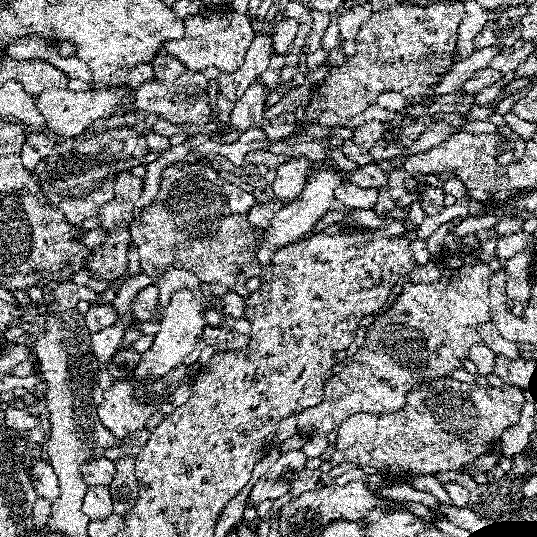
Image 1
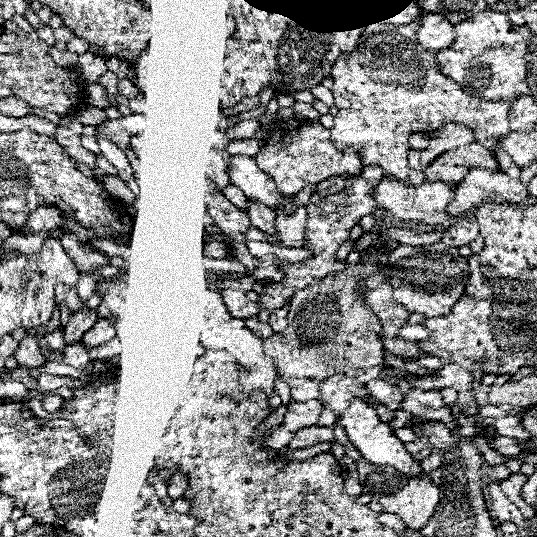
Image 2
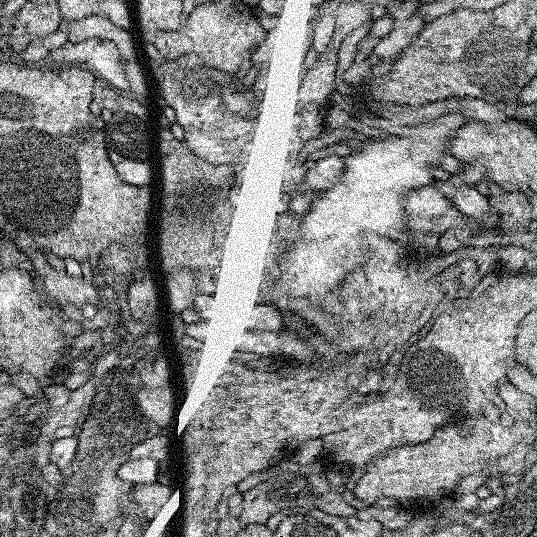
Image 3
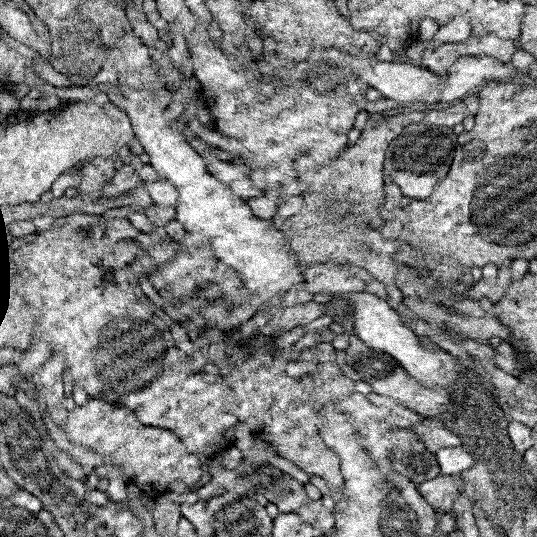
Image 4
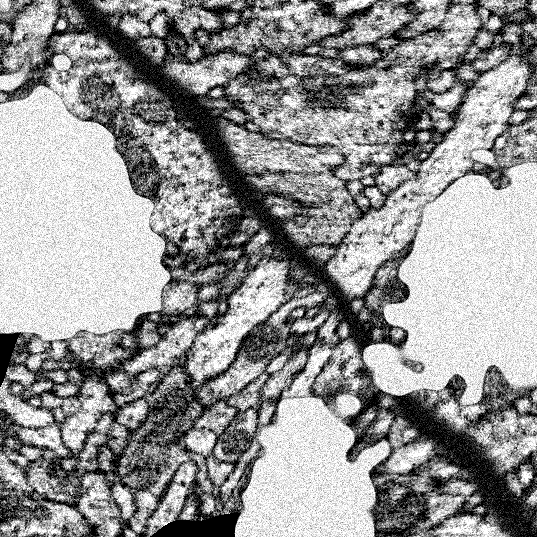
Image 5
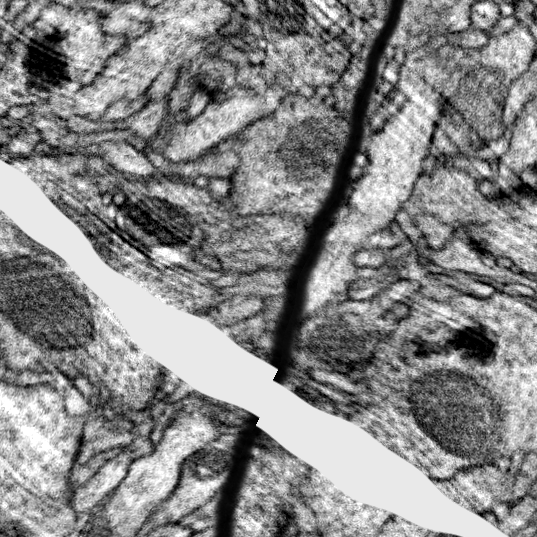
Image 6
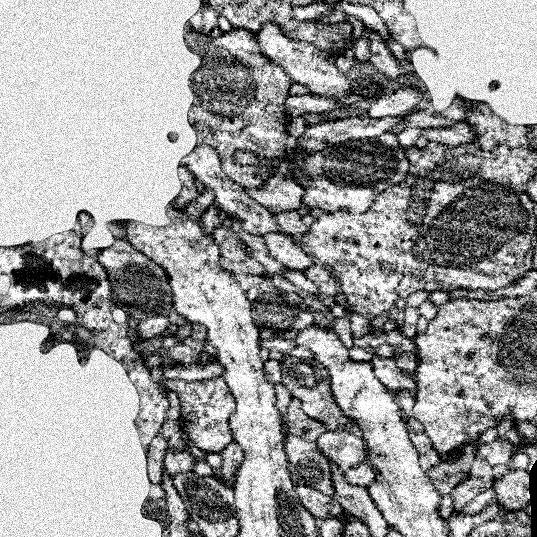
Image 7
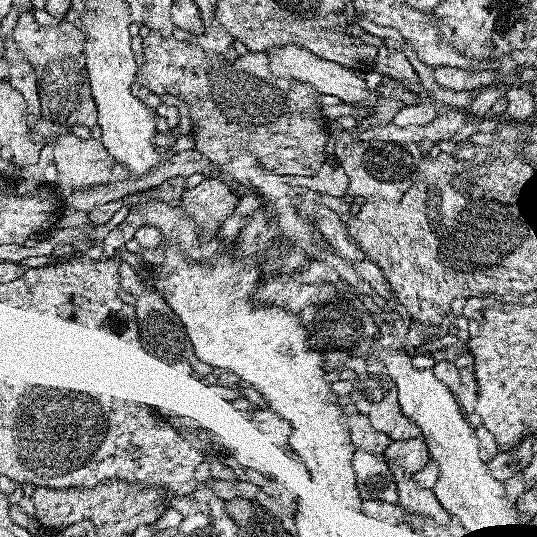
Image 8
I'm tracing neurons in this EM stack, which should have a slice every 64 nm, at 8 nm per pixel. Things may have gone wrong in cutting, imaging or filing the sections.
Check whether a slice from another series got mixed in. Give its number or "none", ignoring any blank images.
none

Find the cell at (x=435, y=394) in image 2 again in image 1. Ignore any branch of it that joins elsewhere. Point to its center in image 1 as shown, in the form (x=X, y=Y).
(x=98, y=316)

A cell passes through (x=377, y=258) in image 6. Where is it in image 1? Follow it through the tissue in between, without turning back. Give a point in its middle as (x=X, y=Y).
(x=353, y=196)

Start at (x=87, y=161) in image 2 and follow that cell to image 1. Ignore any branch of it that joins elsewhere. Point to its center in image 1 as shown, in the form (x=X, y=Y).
(x=350, y=25)

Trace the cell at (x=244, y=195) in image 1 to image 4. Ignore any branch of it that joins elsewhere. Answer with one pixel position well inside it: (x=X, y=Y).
(x=289, y=205)

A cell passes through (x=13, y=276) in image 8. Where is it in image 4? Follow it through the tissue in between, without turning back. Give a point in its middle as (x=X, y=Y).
(x=20, y=229)

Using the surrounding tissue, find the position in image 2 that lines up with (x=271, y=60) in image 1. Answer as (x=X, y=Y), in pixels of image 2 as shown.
(x=239, y=195)

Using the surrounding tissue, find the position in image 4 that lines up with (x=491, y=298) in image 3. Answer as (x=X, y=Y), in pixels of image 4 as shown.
(x=77, y=262)

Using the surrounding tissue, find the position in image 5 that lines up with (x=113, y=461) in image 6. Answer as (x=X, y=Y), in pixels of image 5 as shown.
(x=179, y=327)

